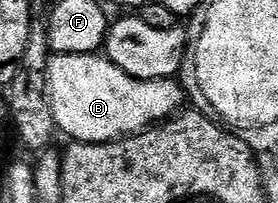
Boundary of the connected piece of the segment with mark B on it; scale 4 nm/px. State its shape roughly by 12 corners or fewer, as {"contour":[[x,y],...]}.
{"contour":[[97,53],[47,70],[53,123],[108,145],[182,112],[176,80],[144,81]]}

